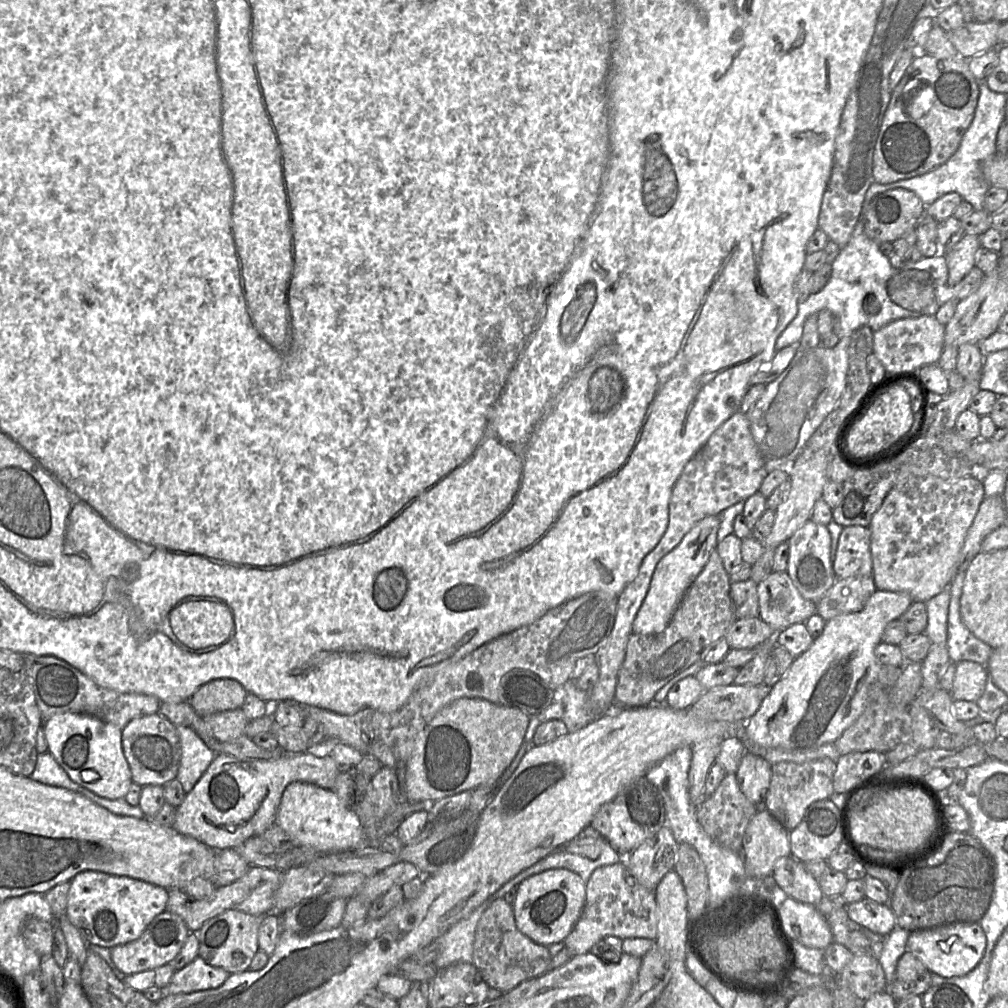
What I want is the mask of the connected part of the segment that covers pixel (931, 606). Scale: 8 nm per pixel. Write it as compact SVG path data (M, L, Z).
M947 587L925 603L928 623L924 633L929 637L932 644L947 644L947 622L950 599L950 588Z

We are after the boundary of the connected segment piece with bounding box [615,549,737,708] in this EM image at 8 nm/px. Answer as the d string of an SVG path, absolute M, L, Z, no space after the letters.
M714 549L664 631L653 635L630 635L615 689L615 701L619 705L632 708L656 704L654 696L663 686L698 660L703 661L708 646L724 638L730 625L737 619L730 585L729 574Z

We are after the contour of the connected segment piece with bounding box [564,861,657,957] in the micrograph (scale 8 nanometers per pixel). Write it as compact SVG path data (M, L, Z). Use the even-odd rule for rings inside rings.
M622 861L599 867L591 874L586 883L586 900L581 915L564 946L570 957L588 953L593 945L607 936L620 939L657 938L657 914L655 890L638 884Z

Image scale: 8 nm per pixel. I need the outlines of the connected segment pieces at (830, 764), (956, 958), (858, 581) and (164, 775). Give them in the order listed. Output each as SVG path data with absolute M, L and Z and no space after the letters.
M829 758L818 759L803 764L780 762L772 765L771 780L768 788L765 804L767 811L778 820L788 831L797 827L803 818L806 809L814 802L829 799L838 804L841 796L836 796L833 789L833 775L836 770L836 762Z
M978 922L916 930L909 933L906 942L906 951L912 953L930 973L943 977L959 977L970 972L981 960L985 947L986 936Z
M873 576L837 580L817 603L816 613L828 621L841 614L859 612L876 590Z
M147 715L128 722L122 729L122 748L136 784L163 786L176 779L181 760L180 739L176 726L162 715Z

